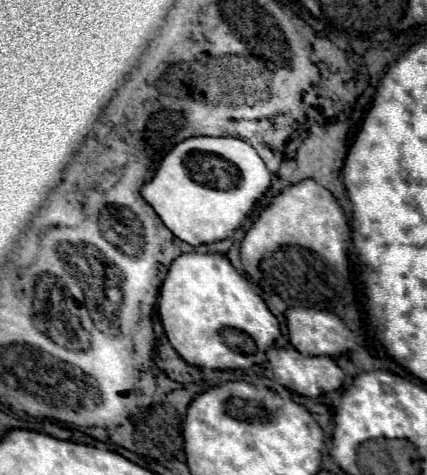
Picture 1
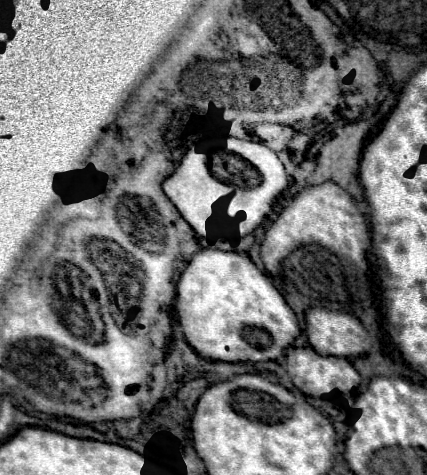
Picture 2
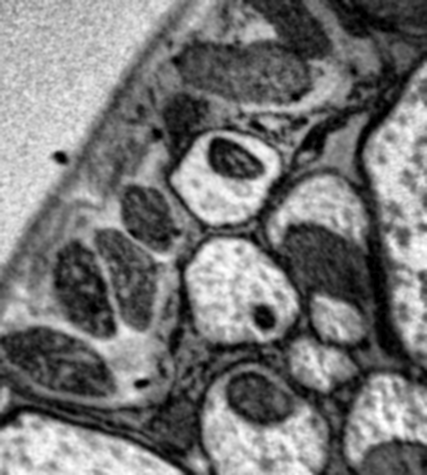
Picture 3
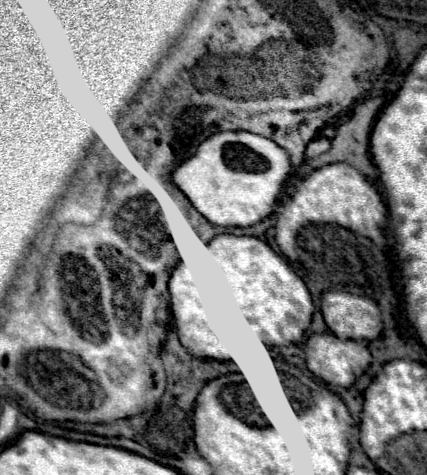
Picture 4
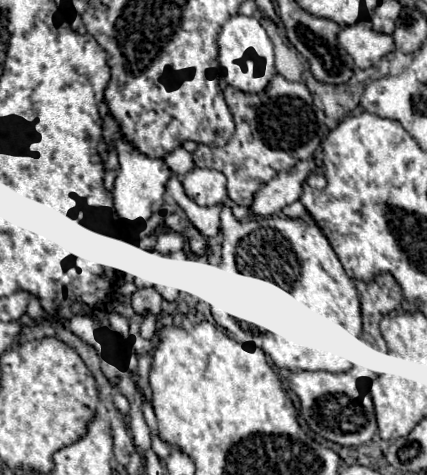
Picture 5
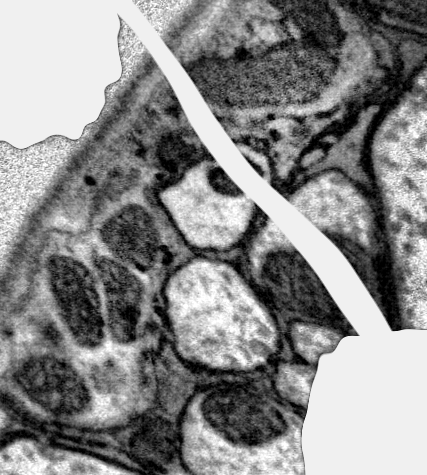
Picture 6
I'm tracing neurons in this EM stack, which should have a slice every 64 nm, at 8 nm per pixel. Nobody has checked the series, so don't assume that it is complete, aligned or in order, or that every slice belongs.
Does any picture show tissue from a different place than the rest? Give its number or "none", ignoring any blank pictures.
5

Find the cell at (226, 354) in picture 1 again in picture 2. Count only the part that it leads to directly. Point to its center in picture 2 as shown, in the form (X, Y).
(220, 292)

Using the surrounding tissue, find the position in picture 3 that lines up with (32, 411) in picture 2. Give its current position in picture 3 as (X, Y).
(29, 394)

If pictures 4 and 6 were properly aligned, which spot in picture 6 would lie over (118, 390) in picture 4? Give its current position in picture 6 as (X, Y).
(107, 397)

